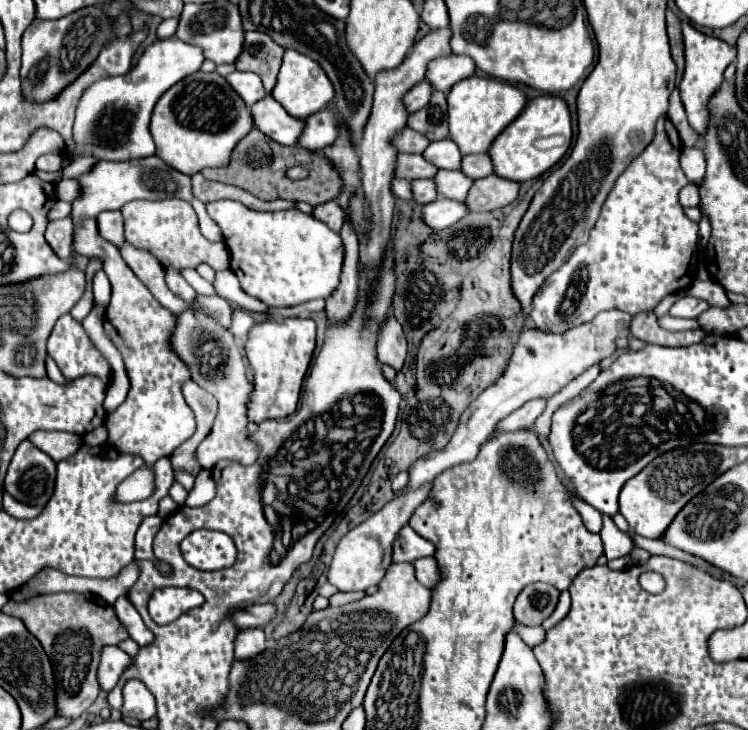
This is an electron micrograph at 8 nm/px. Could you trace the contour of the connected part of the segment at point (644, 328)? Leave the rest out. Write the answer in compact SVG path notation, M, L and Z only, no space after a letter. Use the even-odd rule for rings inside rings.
M651 311L633 317L631 335L645 343L655 343L655 345L665 345L665 347L685 347L685 345L701 343L701 339L705 339L705 333L701 329L679 331L679 333L661 329L657 325L657 317Z

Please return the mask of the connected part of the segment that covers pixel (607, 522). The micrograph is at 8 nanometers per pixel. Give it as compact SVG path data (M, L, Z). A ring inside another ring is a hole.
M603 515L603 529L601 529L601 537L603 537L603 545L605 545L605 557L609 561L625 557L631 553L631 549L635 547L633 539L629 533L623 533L615 527L613 519L609 515Z

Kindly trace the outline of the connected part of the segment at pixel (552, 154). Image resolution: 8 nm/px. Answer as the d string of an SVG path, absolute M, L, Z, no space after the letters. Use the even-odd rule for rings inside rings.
M541 95L531 99L525 109L519 113L519 117L505 127L497 139L489 147L489 159L493 161L493 173L509 179L509 181L529 181L539 175L543 175L547 169L551 169L569 149L571 145L571 115L567 109L567 103L553 95ZM561 137L561 145L555 145Z

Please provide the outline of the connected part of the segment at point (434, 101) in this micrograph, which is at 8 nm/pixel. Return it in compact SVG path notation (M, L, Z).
M435 91L431 95L429 105L425 105L423 109L415 111L413 115L409 115L407 119L407 127L411 127L413 131L429 137L447 137L447 103L445 103L445 93Z

